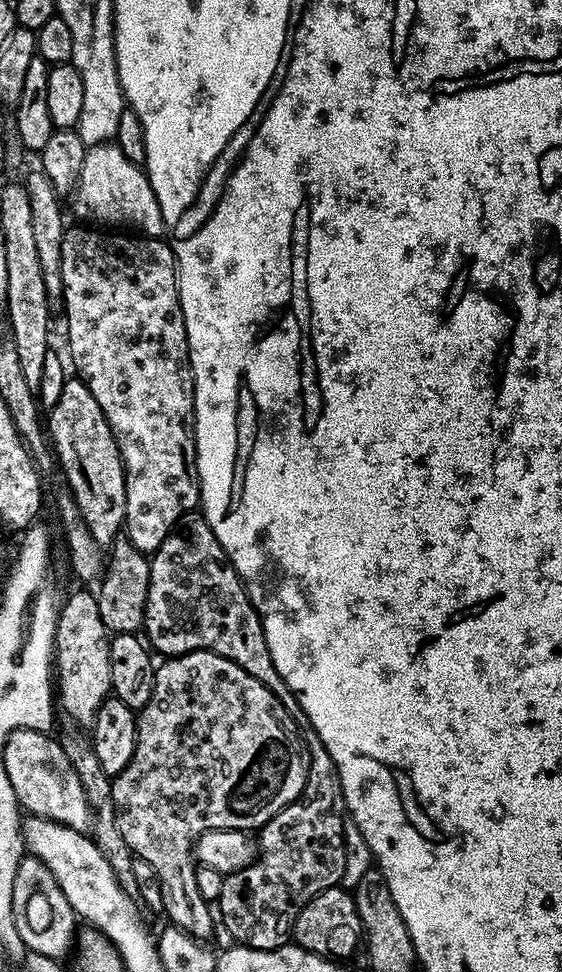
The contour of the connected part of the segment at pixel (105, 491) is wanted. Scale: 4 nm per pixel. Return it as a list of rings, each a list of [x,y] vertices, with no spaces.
[[[79,378],[65,379],[62,395],[58,402],[50,409],[46,416],[46,432],[50,437],[50,444],[54,449],[58,468],[64,471],[68,479],[66,488],[71,492],[74,502],[81,512],[81,520],[90,532],[90,537],[101,546],[107,546],[121,535],[126,514],[126,482],[124,481],[124,463],[120,460],[120,451],[116,445],[114,434],[108,425],[108,419],[102,414],[102,406],[94,402],[94,394]]]

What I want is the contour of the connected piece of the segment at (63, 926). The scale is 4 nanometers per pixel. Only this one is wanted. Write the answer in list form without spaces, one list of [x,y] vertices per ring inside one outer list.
[[[28,854],[18,866],[18,874],[14,878],[14,922],[18,926],[18,934],[22,938],[25,949],[29,953],[37,952],[40,956],[64,956],[73,951],[74,941],[78,935],[78,917],[70,902],[66,902],[66,894],[58,886],[54,874],[38,857]]]

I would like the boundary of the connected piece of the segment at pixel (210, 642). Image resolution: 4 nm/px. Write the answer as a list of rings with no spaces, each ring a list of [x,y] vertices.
[[[199,511],[185,512],[170,530],[170,534],[166,534],[162,546],[158,546],[158,550],[151,553],[150,590],[146,594],[142,632],[147,643],[157,653],[161,652],[161,657],[181,656],[187,652],[213,652],[242,666],[246,674],[258,678],[258,682],[262,682],[262,686],[266,686],[266,690],[270,690],[270,694],[274,694],[274,698],[278,698],[278,702],[286,706],[306,745],[308,777],[299,798],[293,804],[285,806],[278,814],[274,814],[274,818],[270,818],[264,823],[264,827],[259,829],[260,856],[258,852],[253,863],[225,875],[219,899],[222,912],[220,924],[237,945],[258,950],[281,948],[283,944],[289,943],[292,928],[296,925],[298,914],[306,906],[306,902],[310,902],[322,890],[337,887],[344,879],[344,791],[334,758],[330,758],[322,738],[318,738],[318,730],[310,726],[306,710],[302,710],[296,696],[286,686],[282,674],[278,674],[274,658],[270,658],[270,646],[266,646],[264,627],[256,613],[256,607],[250,602],[244,581],[234,570],[218,538],[214,538],[214,530],[210,530],[206,518]]]

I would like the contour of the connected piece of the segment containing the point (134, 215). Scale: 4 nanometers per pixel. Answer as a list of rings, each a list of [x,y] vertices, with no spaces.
[[[115,142],[94,144],[85,151],[82,170],[70,199],[72,212],[80,219],[77,221],[107,226],[112,230],[131,230],[145,238],[165,235],[162,210],[148,181],[147,171],[130,162]]]

